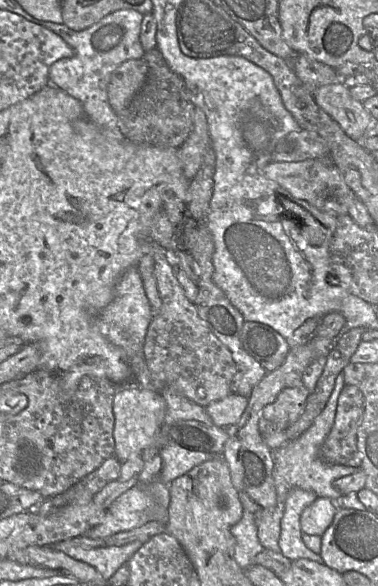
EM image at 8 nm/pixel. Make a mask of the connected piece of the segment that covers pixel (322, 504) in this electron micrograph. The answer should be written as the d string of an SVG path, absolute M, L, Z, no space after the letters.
M317 497L306 507L300 516L300 527L303 533L321 536L330 526L338 507L334 500Z

